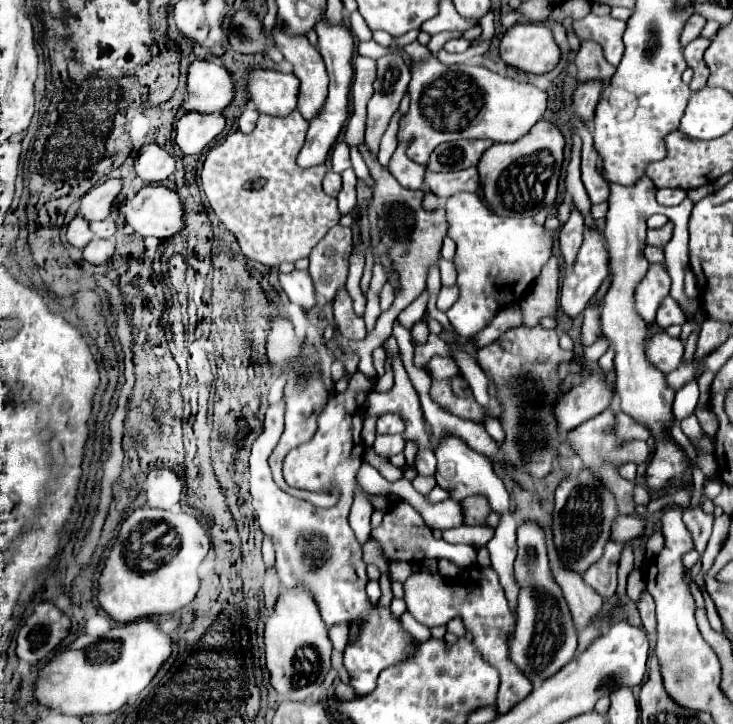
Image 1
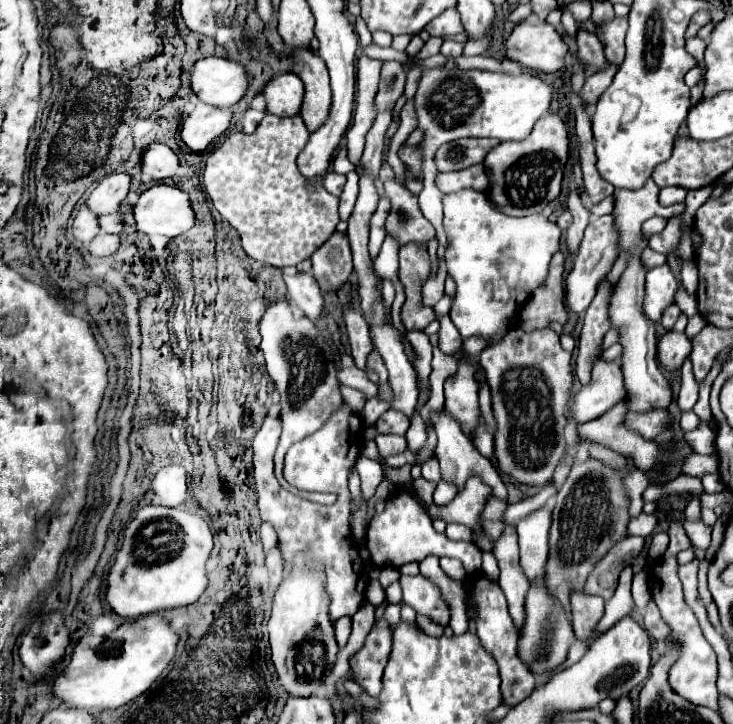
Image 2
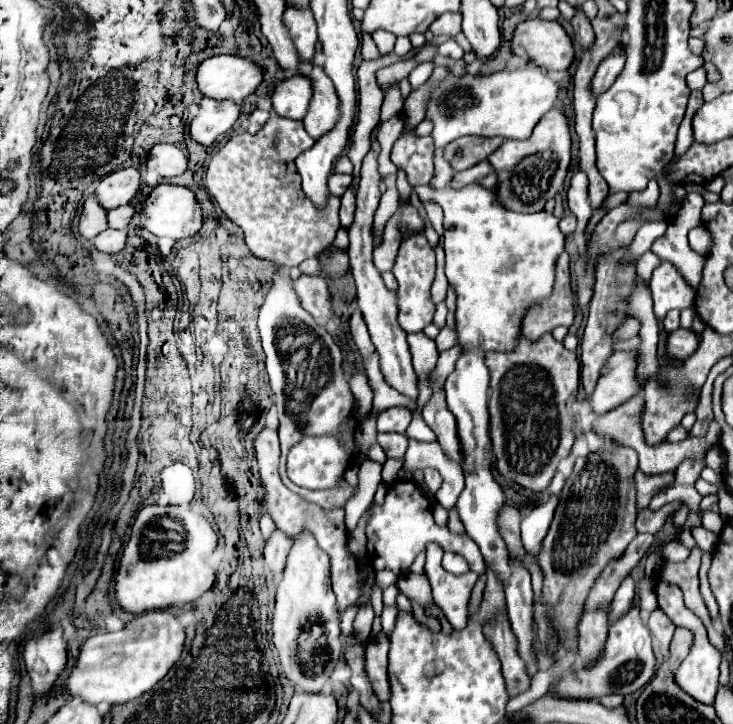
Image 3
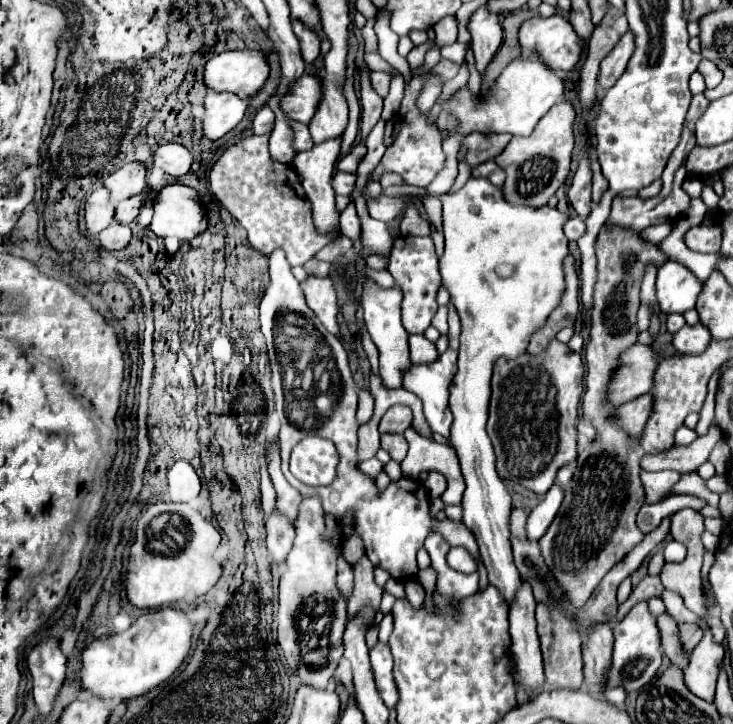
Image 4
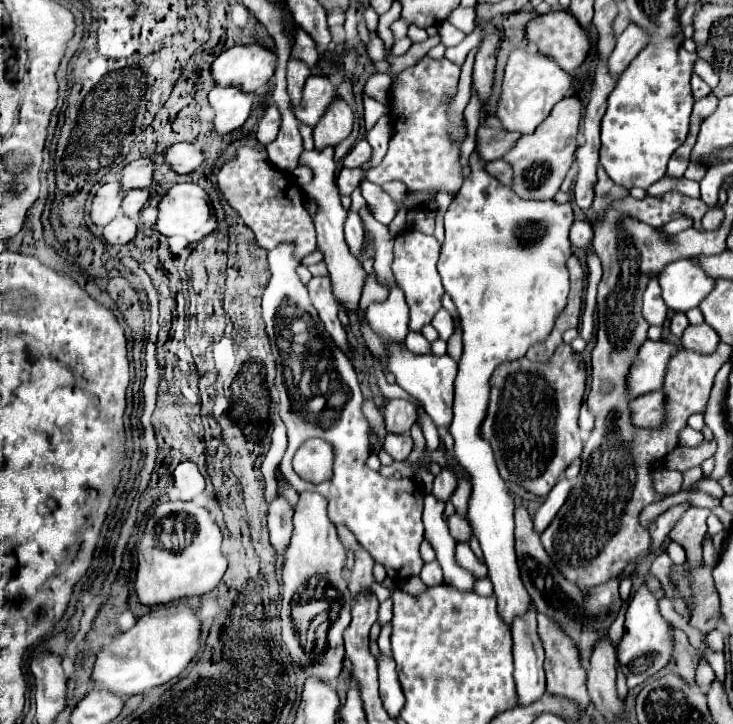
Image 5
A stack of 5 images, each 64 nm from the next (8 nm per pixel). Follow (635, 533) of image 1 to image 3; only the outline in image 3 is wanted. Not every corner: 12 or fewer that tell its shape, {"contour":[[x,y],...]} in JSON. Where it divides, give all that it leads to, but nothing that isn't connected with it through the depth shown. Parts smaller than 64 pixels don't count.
{"contour":[[682,502],[664,504],[656,512],[638,512],[638,532],[658,532]]}

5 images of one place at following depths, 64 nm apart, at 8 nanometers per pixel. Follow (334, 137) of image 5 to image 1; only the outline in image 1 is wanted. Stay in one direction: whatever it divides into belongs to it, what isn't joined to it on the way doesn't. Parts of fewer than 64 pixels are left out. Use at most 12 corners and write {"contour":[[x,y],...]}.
{"contour":[[306,36],[272,40],[300,80],[298,112],[310,122],[328,96],[324,60]]}

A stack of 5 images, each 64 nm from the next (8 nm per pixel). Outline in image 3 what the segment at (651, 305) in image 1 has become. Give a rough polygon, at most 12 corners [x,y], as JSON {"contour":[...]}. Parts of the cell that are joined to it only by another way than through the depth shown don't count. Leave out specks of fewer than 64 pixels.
{"contour":[[670,262],[654,270],[654,314],[694,304],[694,288]]}

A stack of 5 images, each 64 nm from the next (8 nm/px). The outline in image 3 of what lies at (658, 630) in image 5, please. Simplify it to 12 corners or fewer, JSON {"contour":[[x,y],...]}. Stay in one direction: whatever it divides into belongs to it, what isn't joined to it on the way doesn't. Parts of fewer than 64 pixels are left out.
{"contour":[[630,608],[592,668],[560,678],[558,696],[634,694],[656,672],[652,632]]}

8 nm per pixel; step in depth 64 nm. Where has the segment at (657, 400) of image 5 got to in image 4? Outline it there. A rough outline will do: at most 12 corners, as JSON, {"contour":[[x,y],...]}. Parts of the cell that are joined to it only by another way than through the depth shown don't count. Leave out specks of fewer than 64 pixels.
{"contour":[[654,396],[622,404],[614,412],[616,424],[632,438],[644,430],[652,414]]}

